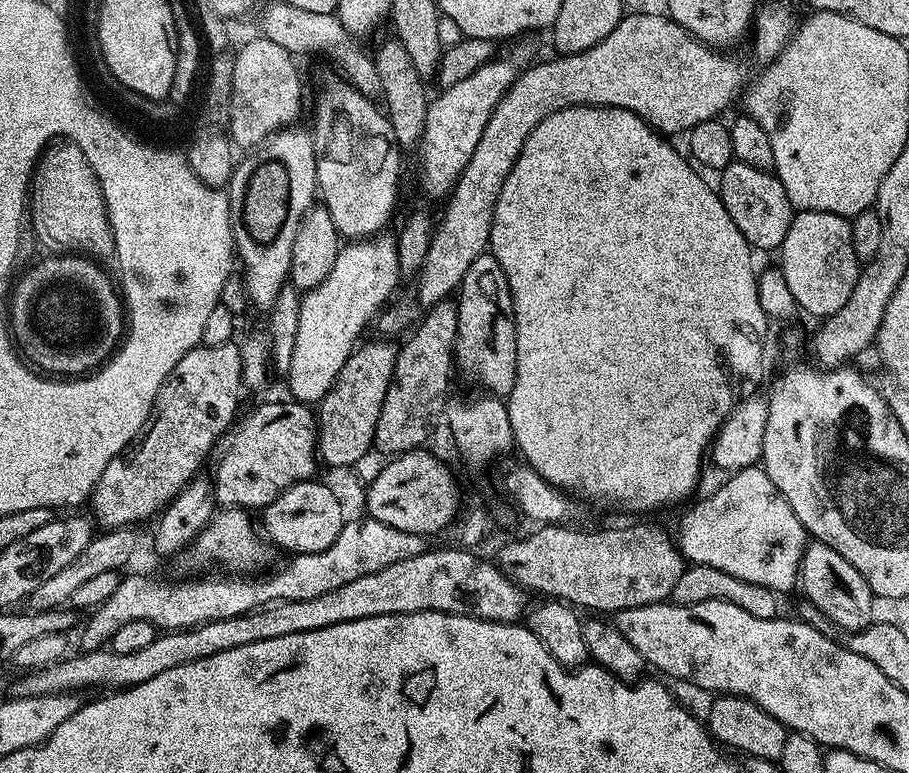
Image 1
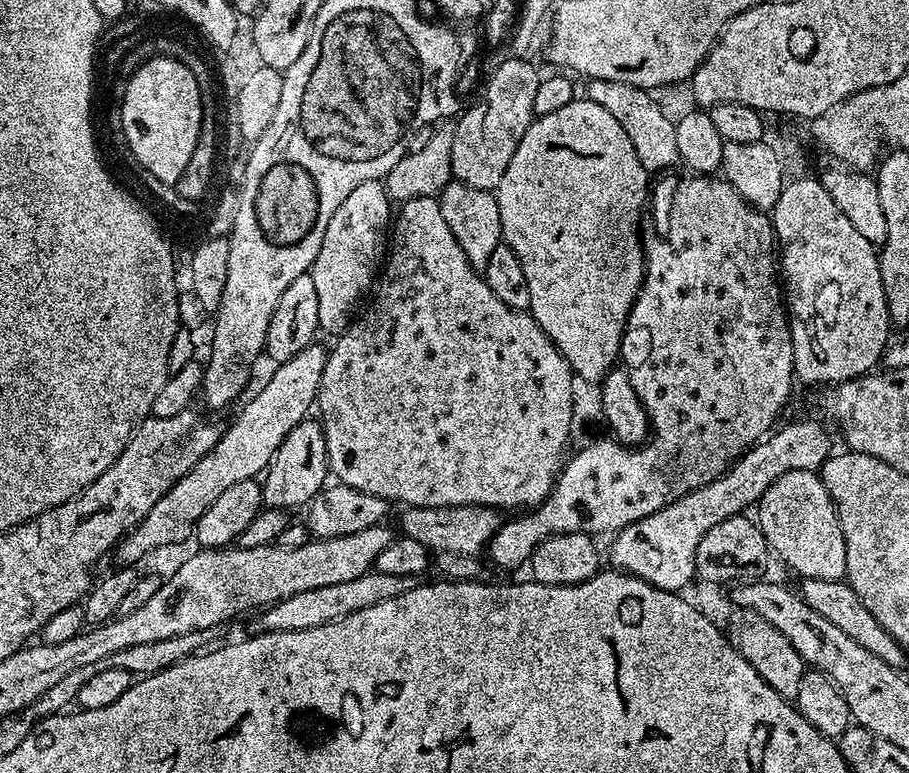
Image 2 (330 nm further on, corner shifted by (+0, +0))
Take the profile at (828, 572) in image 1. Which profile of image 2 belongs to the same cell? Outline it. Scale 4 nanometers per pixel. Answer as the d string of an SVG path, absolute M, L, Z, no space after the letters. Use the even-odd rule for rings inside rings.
M806 470L782 474L762 494L758 505L758 523L764 541L797 572L800 578L844 580L846 576L846 542L842 538L836 503L830 498L819 475Z

